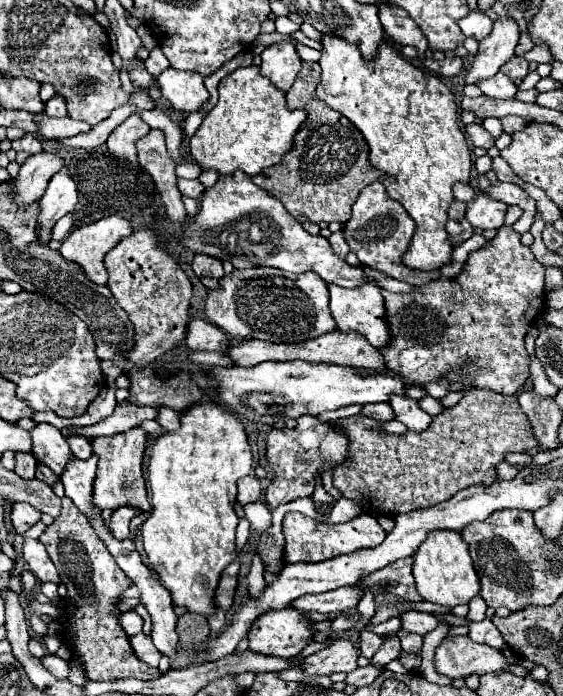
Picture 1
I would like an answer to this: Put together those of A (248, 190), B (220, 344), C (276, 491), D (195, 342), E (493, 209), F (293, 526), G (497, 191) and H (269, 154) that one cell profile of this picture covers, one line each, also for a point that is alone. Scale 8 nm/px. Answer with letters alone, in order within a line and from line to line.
A
B D
C
E
F
G
H

